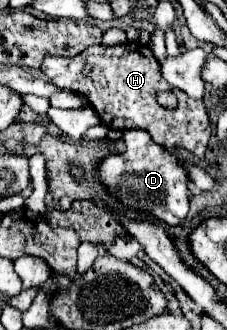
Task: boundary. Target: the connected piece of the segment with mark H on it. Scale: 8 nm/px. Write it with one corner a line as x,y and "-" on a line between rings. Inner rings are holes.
127,42
121,46
89,46
81,56
75,58
61,58
61,56
49,56
41,72
49,82
53,82
59,88
73,88
75,82
79,82
79,90
97,110
101,122
109,128
129,130
129,128
141,128
151,134
153,142
165,146
165,148
177,148
183,146
191,150
195,156
203,158
207,150
207,142
211,136
209,116
203,100
189,98
183,90
173,88
161,74
161,66
155,60
149,46
141,42
-
91,66
91,72
85,76
83,68
-
157,92
173,92
177,96
177,108
163,108
155,94

